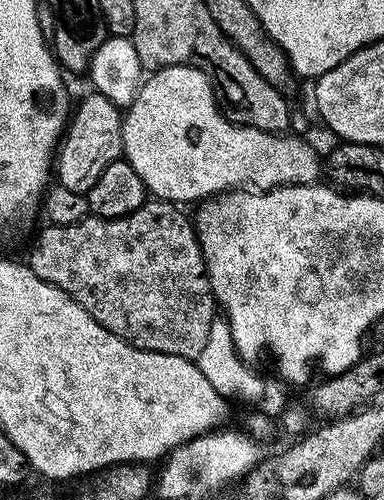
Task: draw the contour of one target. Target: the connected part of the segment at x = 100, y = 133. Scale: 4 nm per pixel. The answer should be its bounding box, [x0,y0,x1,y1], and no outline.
[55,90,122,193]

